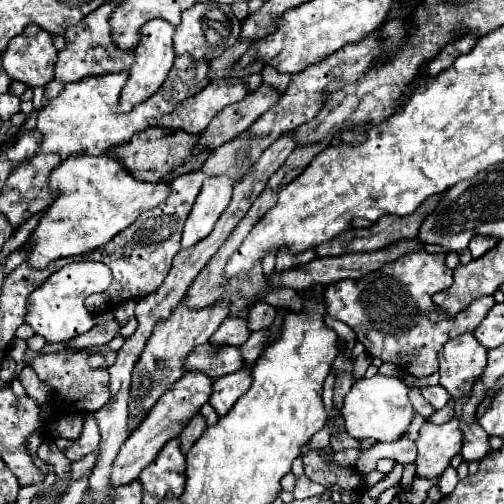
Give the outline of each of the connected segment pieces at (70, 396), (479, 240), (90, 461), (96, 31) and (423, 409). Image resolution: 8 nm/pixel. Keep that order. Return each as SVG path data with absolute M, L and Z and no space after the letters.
M100 345L98 349L82 349L82 351L60 351L60 353L40 353L32 359L30 367L36 371L36 375L40 377L40 381L44 381L46 385L50 385L54 391L62 391L56 393L56 397L60 399L62 407L74 409L74 411L82 411L82 413L96 413L98 409L102 409L112 393L110 393L110 375L108 369L90 369L88 367L88 355L90 353L102 353L108 361L108 367L116 363L116 351L110 351L108 345Z
M476 235L472 237L472 243L470 243L470 251L472 251L472 257L478 259L482 257L486 251L490 251L494 245L496 245L496 237L486 237L486 235Z
M90 453L88 457L72 463L72 477L76 479L76 477L80 477L82 473L88 473L94 465L96 465L96 453Z
M104 3L102 7L98 7L96 11L92 11L90 15L86 15L78 25L70 27L64 33L66 39L66 47L58 53L58 63L56 63L56 75L52 79L52 83L46 85L46 99L52 99L56 95L60 95L66 87L66 83L72 81L80 81L84 77L90 75L106 75L106 73L120 73L120 71L128 71L128 67L132 67L132 59L134 59L134 51L120 51L118 47L114 47L114 43L110 41L110 25L108 25L108 17L114 11L116 3Z
M410 389L410 393L408 393L408 397L410 397L410 403L412 403L412 407L418 411L418 413L422 413L426 419L434 413L434 407L420 395L420 391L418 389Z

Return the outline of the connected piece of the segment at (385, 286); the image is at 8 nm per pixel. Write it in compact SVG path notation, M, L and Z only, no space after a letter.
M418 251L412 255L400 257L388 265L384 265L382 269L368 273L362 279L344 279L344 281L328 285L324 291L324 301L328 307L328 315L350 325L356 333L356 339L366 347L366 353L370 357L380 357L382 361L390 361L414 377L428 377L438 371L438 351L442 349L442 345L452 337L474 331L494 305L492 295L480 297L472 305L468 305L464 311L460 311L454 319L446 311L438 309L432 301L434 293L450 287L450 285L452 285L452 271L446 267L446 253Z

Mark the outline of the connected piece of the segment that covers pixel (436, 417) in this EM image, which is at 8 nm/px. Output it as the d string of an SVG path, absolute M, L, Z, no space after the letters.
M450 399L447 405L436 411L429 419L428 421L431 421L435 424L443 424L446 421L450 420L455 415L454 410L454 401L453 399Z

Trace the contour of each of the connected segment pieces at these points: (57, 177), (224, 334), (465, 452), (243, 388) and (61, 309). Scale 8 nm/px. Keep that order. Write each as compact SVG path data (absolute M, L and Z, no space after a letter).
M72 155L70 159L62 161L60 167L56 167L50 173L48 189L58 191L58 197L40 215L36 229L32 231L28 241L24 243L24 247L28 247L28 257L26 257L28 267L40 271L40 269L46 269L48 263L52 263L56 259L80 257L88 251L104 247L114 235L118 235L120 231L130 227L138 219L140 213L158 207L168 197L168 187L170 187L168 183L140 183L138 179L132 179L132 175L128 175L124 165L118 159L114 159L112 155L98 155L98 157Z
M226 317L224 323L218 327L218 331L210 337L210 341L214 343L222 343L222 345L234 345L240 347L248 337L250 337L250 329L248 329L248 321L240 319L240 317Z
M478 421L474 423L462 423L462 451L460 455L464 457L464 461L480 461L488 455L490 445L488 445L488 435L486 431L480 427Z
M246 367L242 371L234 371L232 375L222 375L222 379L214 381L214 391L210 397L210 405L218 415L226 415L232 405L248 391L252 383L252 375L248 375Z
M74 261L64 265L60 271L48 277L48 281L32 291L28 297L26 325L34 329L36 335L44 337L48 343L70 341L94 327L94 317L84 307L84 301L92 293L102 293L112 283L112 271L104 263L96 261Z

